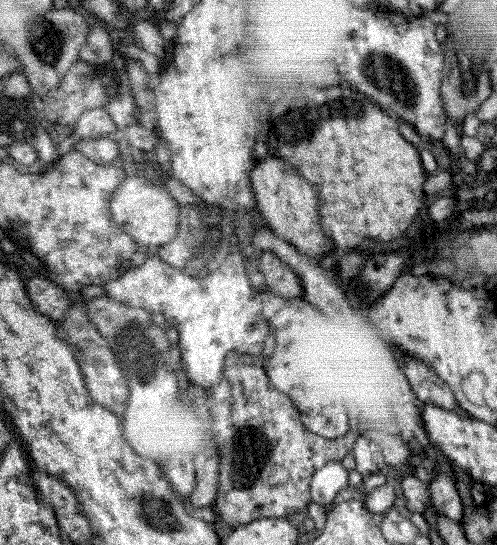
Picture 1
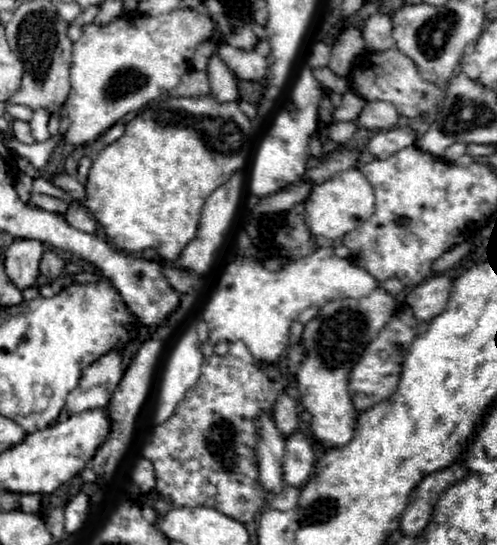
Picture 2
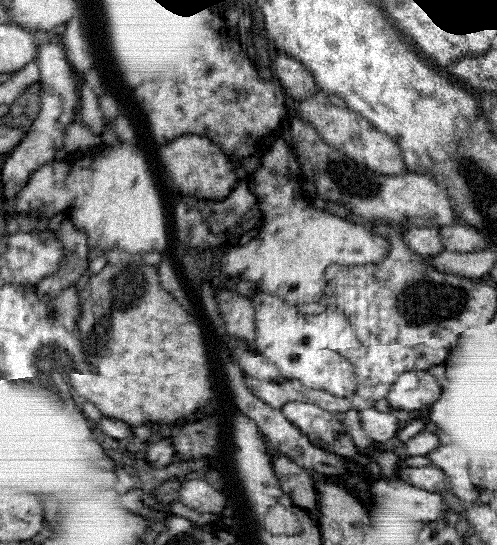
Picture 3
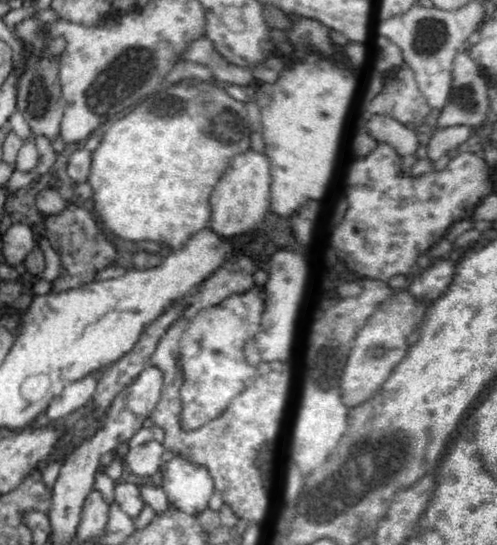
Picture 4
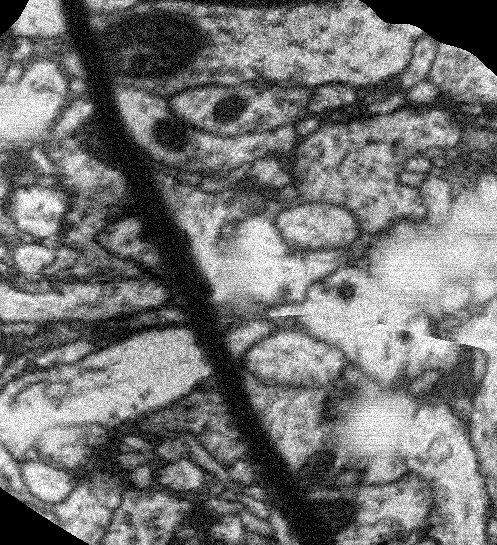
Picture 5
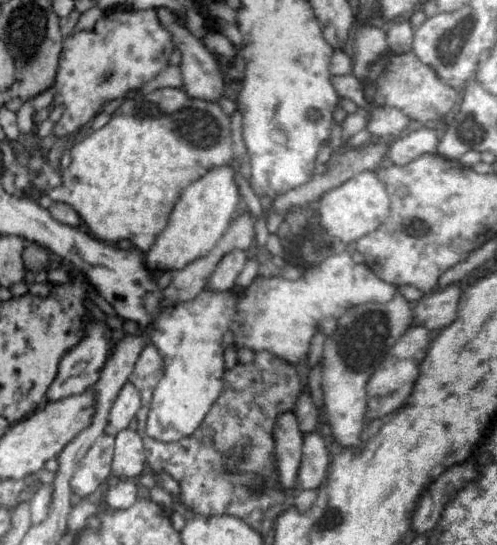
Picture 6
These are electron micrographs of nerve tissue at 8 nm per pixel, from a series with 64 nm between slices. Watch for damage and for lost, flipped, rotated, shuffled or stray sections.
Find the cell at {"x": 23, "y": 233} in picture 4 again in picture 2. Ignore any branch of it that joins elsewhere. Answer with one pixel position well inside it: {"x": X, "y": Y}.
{"x": 21, "y": 258}

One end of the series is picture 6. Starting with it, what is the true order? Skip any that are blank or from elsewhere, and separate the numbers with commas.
6, 2, 1, 3, 4, 5

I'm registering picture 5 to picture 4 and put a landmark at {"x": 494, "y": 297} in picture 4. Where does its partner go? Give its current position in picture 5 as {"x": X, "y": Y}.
{"x": 345, "y": 45}

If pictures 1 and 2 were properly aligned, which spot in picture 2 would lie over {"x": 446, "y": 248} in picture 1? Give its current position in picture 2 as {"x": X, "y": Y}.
{"x": 68, "y": 255}

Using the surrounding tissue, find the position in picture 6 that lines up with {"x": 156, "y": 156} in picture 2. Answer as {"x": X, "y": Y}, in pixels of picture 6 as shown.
{"x": 133, "y": 147}

